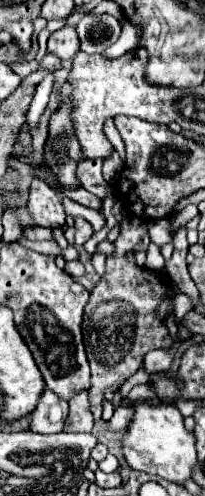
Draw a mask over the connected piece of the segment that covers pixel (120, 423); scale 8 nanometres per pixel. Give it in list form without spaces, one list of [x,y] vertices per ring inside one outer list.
[[[120,407],[118,411],[114,411],[114,417],[108,421],[108,425],[110,425],[110,429],[112,431],[126,431],[126,427],[128,427],[128,423],[130,423],[130,409],[124,409],[124,407]]]

